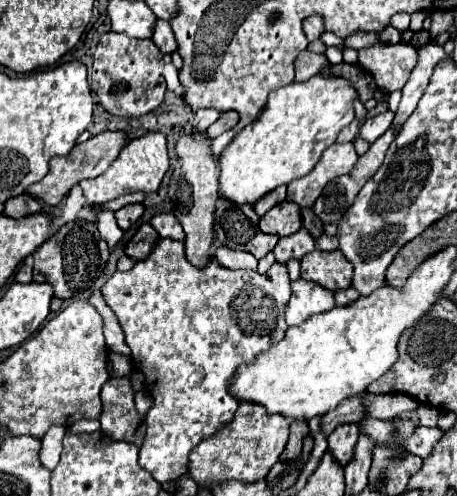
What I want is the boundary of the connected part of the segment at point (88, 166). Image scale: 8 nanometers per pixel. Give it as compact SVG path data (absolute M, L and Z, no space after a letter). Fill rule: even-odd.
M104 132L104 134L92 136L84 144L76 144L68 156L52 158L48 174L42 178L42 182L36 182L36 186L30 186L26 190L26 194L30 194L32 198L38 198L38 200L44 200L48 206L58 206L60 200L70 192L72 186L76 186L78 182L82 182L86 178L96 178L100 172L104 172L112 164L112 160L116 160L116 156L120 154L120 150L126 142L128 140L126 140L124 132Z

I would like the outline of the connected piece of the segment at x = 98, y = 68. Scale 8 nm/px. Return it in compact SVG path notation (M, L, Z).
M106 32L96 48L92 66L92 90L98 102L112 114L122 118L136 118L156 110L162 104L166 82L164 82L164 60L162 52L152 40L136 40L126 34Z

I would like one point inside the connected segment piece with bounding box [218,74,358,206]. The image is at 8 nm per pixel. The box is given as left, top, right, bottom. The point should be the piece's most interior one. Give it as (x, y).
(299, 121)

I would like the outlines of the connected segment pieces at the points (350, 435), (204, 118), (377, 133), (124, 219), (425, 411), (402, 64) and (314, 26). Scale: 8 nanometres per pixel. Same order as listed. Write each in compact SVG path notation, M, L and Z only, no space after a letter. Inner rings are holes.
M344 424L338 426L330 436L328 436L328 452L332 458L344 468L352 458L354 458L354 446L358 442L358 426L356 424Z
M202 108L202 110L196 110L196 130L200 134L204 134L208 130L208 126L220 116L220 110L214 110L214 108Z
M382 112L382 114L378 114L378 116L374 116L374 118L368 118L362 126L360 126L360 138L364 138L366 142L374 142L376 138L380 138L388 128L390 128L390 124L392 124L392 120L394 120L394 112Z
M128 204L124 208L120 208L116 212L116 220L118 220L118 226L122 230L128 230L132 224L136 224L140 220L140 216L144 214L144 206L142 204Z
M418 403L418 408L415 410L415 414L417 415L421 426L437 427L439 411L436 410L436 408Z
M378 44L358 50L360 66L370 72L378 88L386 92L402 90L418 62L416 48L408 44Z
M314 14L314 16L306 18L306 20L304 20L304 32L306 32L306 36L308 36L310 42L312 42L312 40L318 40L318 38L322 36L322 32L326 32L322 16Z

